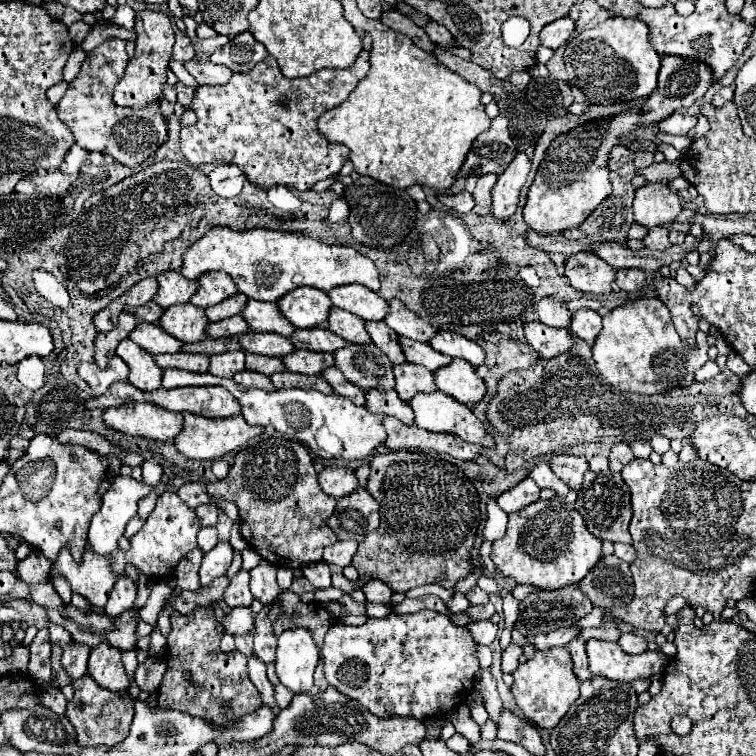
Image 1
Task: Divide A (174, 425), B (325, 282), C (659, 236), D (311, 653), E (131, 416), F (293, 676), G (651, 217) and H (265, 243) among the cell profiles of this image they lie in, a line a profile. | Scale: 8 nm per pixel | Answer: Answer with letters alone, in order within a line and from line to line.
A E
B H
C
D F
G

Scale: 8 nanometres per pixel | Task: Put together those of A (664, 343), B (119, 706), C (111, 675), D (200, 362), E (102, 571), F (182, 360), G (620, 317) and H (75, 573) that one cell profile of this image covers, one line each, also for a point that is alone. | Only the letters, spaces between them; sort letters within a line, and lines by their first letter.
A G
B
C
D F
E H

